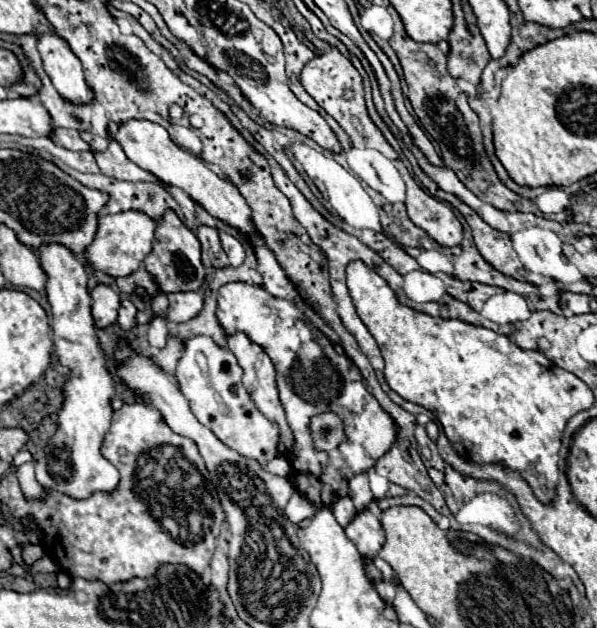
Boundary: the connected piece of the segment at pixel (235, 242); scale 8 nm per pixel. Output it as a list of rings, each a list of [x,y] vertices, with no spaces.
[[[220,232],[220,240],[222,240],[222,248],[224,252],[228,254],[228,260],[232,266],[240,266],[244,262],[244,248],[240,244],[238,238],[226,234],[226,232]]]

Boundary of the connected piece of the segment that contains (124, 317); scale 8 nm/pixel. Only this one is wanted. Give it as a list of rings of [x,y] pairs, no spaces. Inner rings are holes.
[[[128,296],[122,298],[122,308],[120,308],[120,314],[118,314],[118,324],[124,332],[132,330],[136,326],[136,306],[128,300]]]

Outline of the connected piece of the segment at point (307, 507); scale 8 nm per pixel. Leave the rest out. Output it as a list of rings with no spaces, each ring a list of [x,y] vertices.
[[[294,492],[294,496],[290,498],[290,502],[286,504],[284,512],[286,512],[286,516],[290,518],[290,522],[298,524],[298,522],[302,522],[304,518],[312,518],[316,510],[314,510],[314,506],[312,506],[300,492]]]

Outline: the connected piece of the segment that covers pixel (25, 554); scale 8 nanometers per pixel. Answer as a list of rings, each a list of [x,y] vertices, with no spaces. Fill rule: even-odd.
[[[22,544],[22,560],[32,564],[42,556],[42,548],[34,546],[34,544]]]

